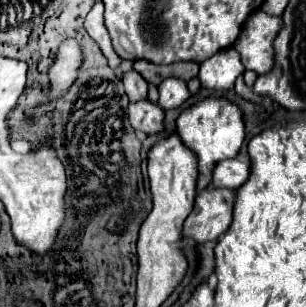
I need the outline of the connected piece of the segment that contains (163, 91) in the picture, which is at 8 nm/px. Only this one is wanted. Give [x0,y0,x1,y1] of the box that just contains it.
[158,77,190,109]

